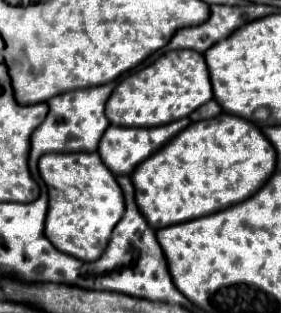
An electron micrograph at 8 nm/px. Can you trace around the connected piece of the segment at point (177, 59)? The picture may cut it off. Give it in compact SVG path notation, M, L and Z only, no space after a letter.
M167 51L157 61L127 75L111 93L105 115L111 125L121 127L157 127L177 121L213 99L209 71L203 55L197 51Z

